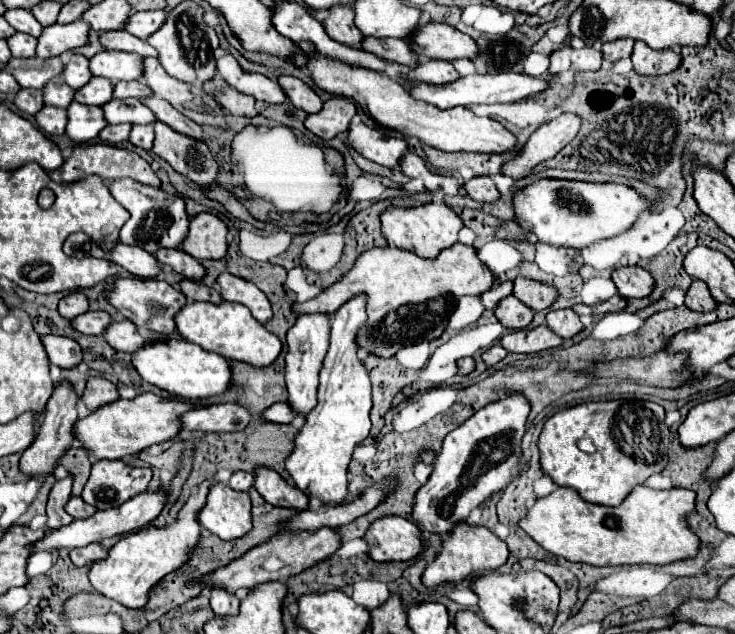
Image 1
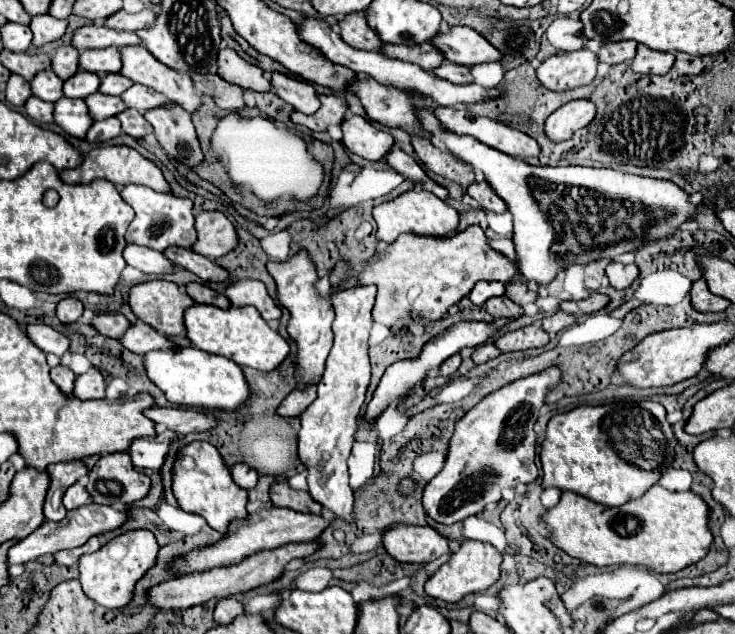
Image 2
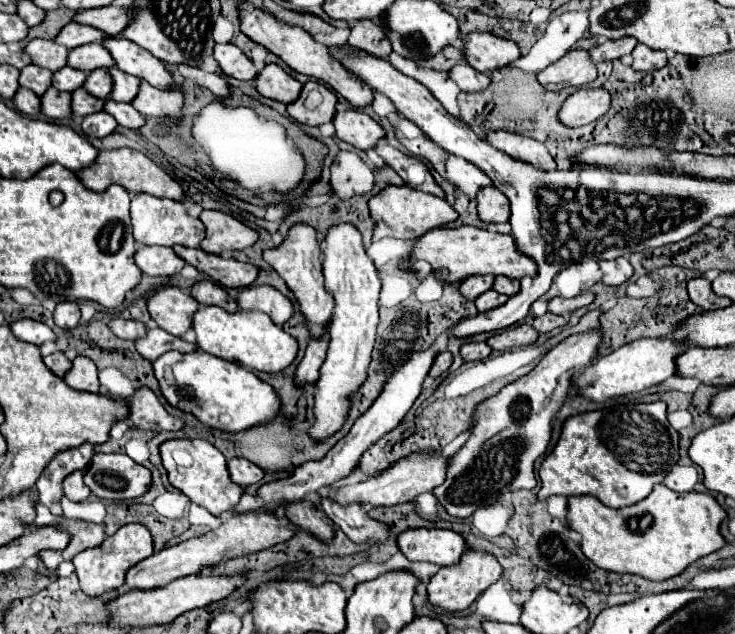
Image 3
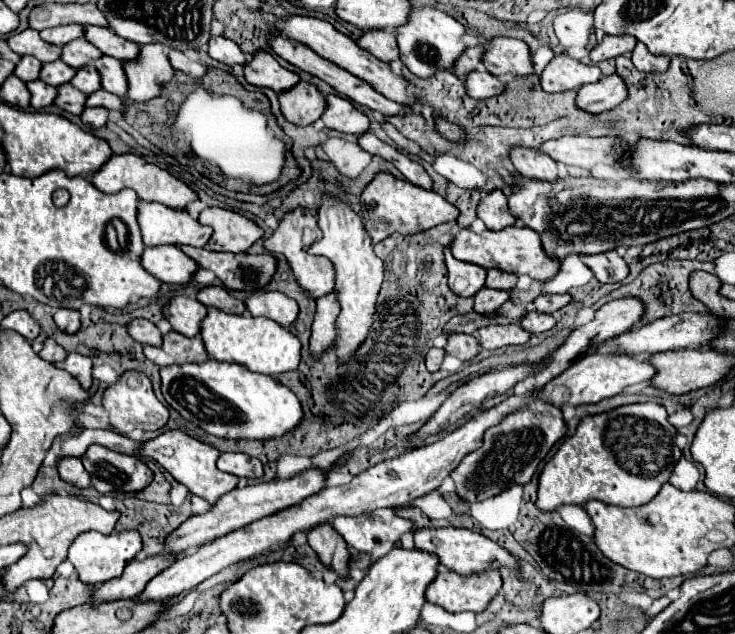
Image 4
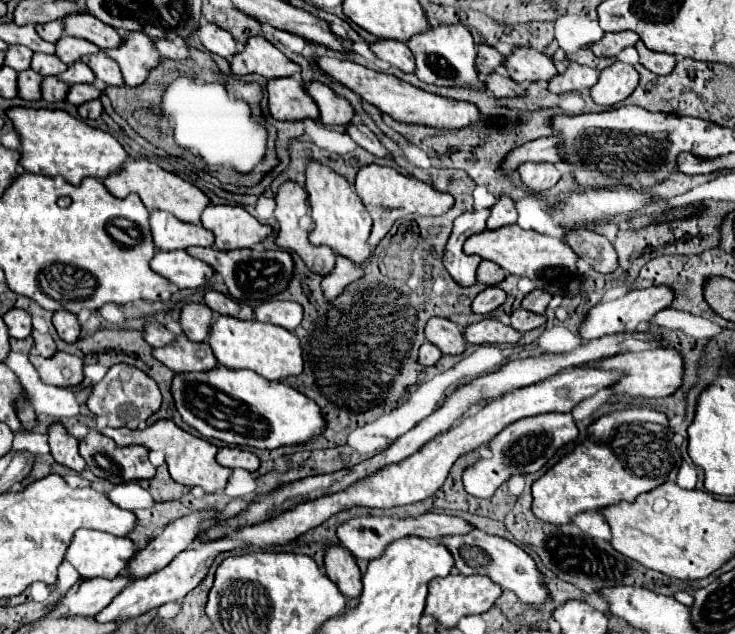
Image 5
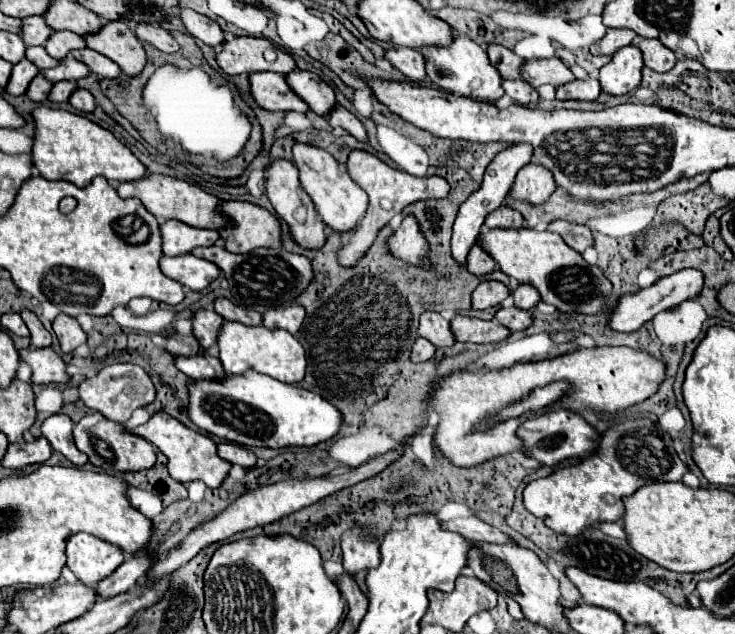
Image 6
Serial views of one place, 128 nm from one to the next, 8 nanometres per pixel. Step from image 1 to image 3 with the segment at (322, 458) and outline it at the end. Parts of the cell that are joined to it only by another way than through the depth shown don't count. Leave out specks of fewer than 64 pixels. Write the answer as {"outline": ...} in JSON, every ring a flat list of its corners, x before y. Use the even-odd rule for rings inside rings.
{"outline":[[338,224,328,230,322,242,324,254,324,278,326,288,334,296,334,318,330,322,330,346,326,360,320,368,320,380,314,392,314,424,308,428,312,442,320,444,336,434,352,408,350,398,360,390,368,378,370,354,376,340,378,326,378,294,380,278,362,246,362,236,352,224],[326,490,320,492,320,508,352,542,382,542,388,536,388,526,374,522,360,510,358,504,338,504,336,500,328,498]]}

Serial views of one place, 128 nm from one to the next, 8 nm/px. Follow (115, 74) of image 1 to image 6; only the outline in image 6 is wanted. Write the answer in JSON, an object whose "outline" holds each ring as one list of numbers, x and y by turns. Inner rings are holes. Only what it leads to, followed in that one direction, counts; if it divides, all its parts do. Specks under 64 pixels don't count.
{"outline":[[54,32,52,34,52,40,48,40,48,44,44,46,46,52,56,58,56,60,62,60,66,58,72,50,80,50,80,48,86,48,86,40,76,36,74,32]]}

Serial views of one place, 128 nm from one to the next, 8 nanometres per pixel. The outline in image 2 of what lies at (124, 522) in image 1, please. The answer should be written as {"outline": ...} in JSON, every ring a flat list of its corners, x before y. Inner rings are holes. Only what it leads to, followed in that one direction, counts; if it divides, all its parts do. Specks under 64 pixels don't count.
{"outline":[[88,504,84,508,78,508,76,512,68,512,68,516,62,522,44,522,40,528,36,528,30,536,26,536,24,540,20,540,18,544,14,544,8,552,8,564,26,564,36,560,42,554,56,554,60,550,68,550,68,548,78,548,82,544,86,544,92,536,100,536,106,532,112,532,116,528,120,528,124,522,130,520,130,510,128,506,124,506,122,510,116,506,100,506,100,504]]}

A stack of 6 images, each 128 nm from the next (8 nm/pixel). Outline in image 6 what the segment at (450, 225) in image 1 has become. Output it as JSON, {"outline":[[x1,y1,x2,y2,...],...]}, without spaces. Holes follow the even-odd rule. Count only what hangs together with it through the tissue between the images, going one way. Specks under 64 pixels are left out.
{"outline":[[352,150,348,156,348,172,352,176,352,180,368,194,370,198,370,206,368,212,364,216,364,220,360,222,360,226,356,228,352,240,348,240,348,244,342,246,342,250,338,252,338,264,344,268,354,268,364,254,370,250,372,242,376,240,378,232,398,214,402,212,408,204,418,202,418,200,430,200,430,198,446,198,448,196,448,182,440,176,424,176,424,178,416,178,408,172,402,170,394,170,388,164,384,164,382,160,378,160,374,154,364,152,364,150]]}

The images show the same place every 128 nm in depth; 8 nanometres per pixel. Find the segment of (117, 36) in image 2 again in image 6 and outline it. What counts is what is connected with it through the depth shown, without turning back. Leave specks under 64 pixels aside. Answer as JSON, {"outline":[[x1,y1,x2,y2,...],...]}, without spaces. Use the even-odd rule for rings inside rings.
{"outline":[[30,16,22,20,22,40,26,46,44,46,46,40,50,38,50,34,54,32,46,20,42,16]]}

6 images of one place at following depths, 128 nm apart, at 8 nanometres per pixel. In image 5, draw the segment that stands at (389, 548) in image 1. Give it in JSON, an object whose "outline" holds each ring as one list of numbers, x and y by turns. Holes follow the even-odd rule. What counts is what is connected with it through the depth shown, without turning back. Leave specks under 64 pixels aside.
{"outline":[[472,530,468,534,458,534,458,536,440,536,438,542,448,548,448,552,454,558,454,566,464,576,470,576,470,574,486,574,498,586,512,590,520,600,530,602,530,604,538,604,538,602,542,602,548,596,548,590,542,584,542,574,538,572,534,560,522,548,518,548,516,544,512,544,512,542,500,538,500,536,490,536,490,534,482,532,482,530],[470,548,480,548,488,556,488,562,484,566,480,566,480,568,472,566,468,562,468,554,466,554]]}

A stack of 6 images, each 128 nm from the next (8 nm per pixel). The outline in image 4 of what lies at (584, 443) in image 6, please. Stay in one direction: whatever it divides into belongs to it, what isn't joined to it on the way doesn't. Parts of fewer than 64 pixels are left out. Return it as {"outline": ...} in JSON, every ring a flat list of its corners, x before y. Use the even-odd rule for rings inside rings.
{"outline":[[532,400,528,408,514,410,504,416,500,424,488,428,484,432,484,442,474,452,466,454,464,460,450,472,454,480,454,492,462,502,474,504,486,498,492,498,514,484,528,484,538,468,538,464,546,458,548,450,566,434,566,424,562,420,560,408,544,400]]}

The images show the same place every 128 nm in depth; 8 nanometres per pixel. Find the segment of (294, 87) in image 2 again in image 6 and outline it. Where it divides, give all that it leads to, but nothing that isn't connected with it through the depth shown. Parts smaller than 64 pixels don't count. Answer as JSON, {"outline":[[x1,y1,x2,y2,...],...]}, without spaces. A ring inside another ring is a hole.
{"outline":[[238,36,232,42,224,42,224,50,216,56,218,66,234,76,242,72,278,72,290,74,296,70,296,62,290,54,276,48,266,38,252,38,252,36]]}

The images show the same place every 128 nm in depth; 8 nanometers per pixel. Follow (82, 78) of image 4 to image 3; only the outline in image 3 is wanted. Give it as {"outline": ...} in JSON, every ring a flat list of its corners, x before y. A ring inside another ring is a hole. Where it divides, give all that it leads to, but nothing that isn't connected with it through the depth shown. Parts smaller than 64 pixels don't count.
{"outline":[[98,68,92,74,88,74,88,84,84,84,84,88,92,94,92,96,100,96,100,98,108,98,112,92,112,76,108,70]]}

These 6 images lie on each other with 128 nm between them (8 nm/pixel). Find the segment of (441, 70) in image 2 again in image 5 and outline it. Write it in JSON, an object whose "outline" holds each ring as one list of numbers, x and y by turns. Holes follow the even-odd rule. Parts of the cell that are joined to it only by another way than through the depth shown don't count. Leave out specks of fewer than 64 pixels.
{"outline":[[492,72,484,78,484,86,486,86,486,92,490,92,494,98,512,98,512,96,524,94,522,84,516,84,512,78,500,76,496,72]]}

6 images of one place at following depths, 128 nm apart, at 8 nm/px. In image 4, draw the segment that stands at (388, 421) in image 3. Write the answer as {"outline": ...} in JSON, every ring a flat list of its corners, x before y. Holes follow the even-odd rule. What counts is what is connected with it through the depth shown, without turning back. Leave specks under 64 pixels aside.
{"outline":[[310,466,308,470,292,476,292,478,284,478,284,480,270,480,270,482,262,482,262,484,254,484,254,486,246,486,246,488,236,488,228,494,224,494,206,514,200,516,190,516,176,532,172,532,172,536,168,536,166,540,166,548,172,548,172,552,190,552,192,548,198,548,206,542,212,542,224,534,230,534,234,530,240,530,244,526,248,526,254,520,260,520,264,516,276,514,284,508,290,508,294,504,298,504,300,500,304,500,306,496,312,496,316,492,320,492,324,488,326,482,326,474,328,468,316,468]]}

